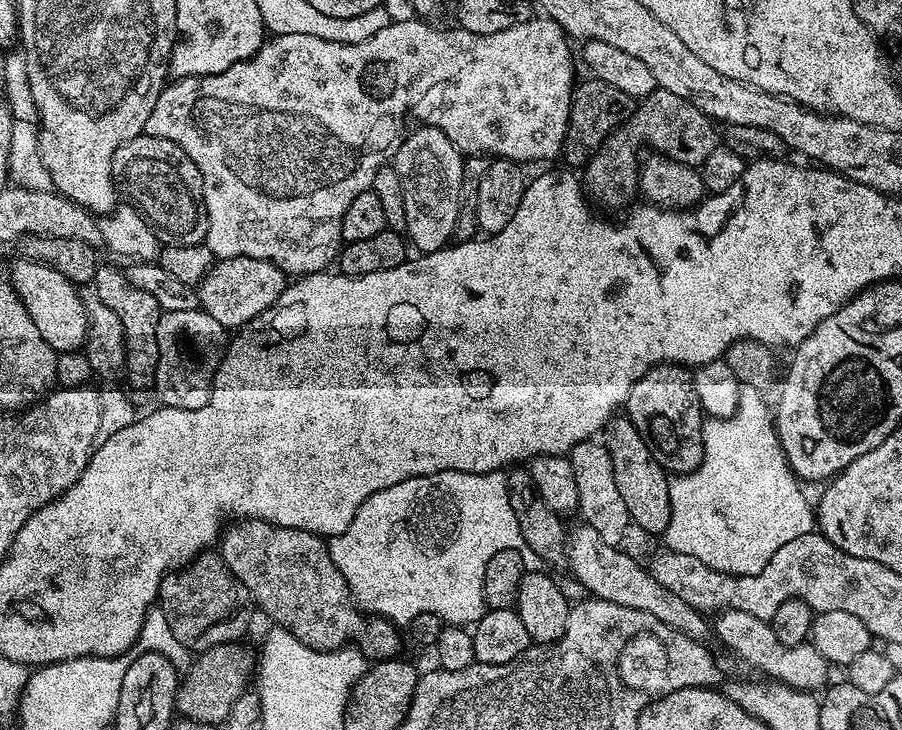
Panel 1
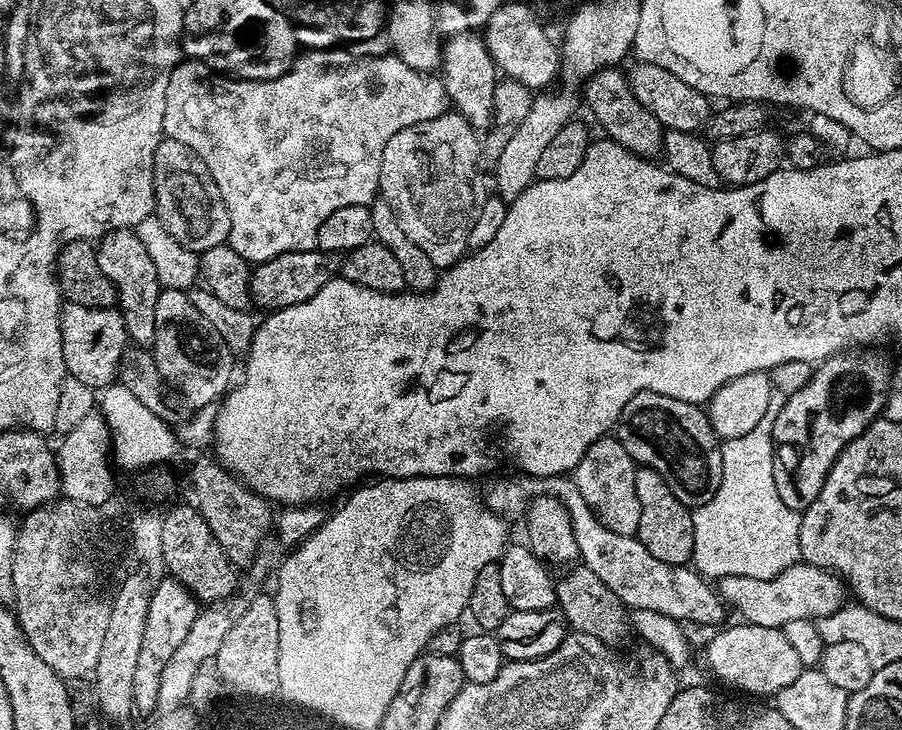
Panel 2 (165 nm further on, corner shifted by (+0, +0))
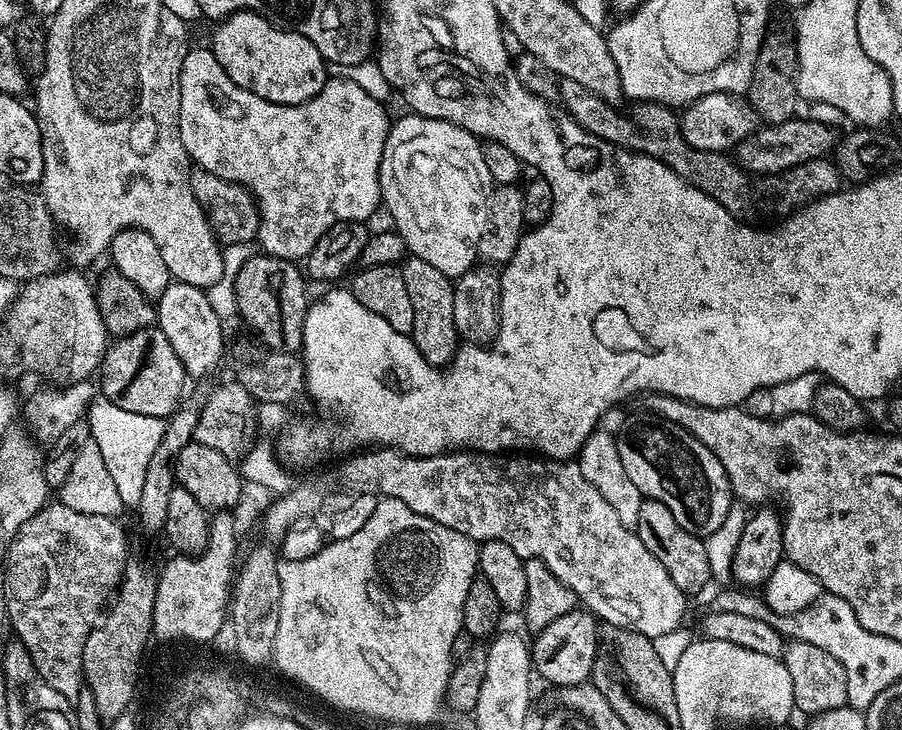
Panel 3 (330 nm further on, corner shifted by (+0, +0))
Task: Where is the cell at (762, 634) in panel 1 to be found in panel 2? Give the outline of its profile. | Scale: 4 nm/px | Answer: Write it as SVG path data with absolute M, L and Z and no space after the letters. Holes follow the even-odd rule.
M527 474L519 478L521 480L498 481L492 488L491 503L508 517L516 516L519 512L521 515L535 496L557 496L570 514L578 556L583 567L594 570L594 574L598 574L598 578L602 578L602 582L610 586L614 594L618 594L625 609L657 611L670 619L679 622L689 620L692 624L716 624L723 618L726 605L720 599L717 589L708 585L711 583L705 577L688 566L658 562L658 558L654 558L650 550L646 550L646 546L642 546L642 542L635 536L614 534L614 530L607 528L596 517L586 498L582 498L575 479L567 475L537 478Z

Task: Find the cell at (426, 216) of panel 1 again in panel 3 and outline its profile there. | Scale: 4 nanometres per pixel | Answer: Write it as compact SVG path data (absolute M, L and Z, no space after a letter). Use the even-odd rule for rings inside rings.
M407 114L400 121L393 123L388 129L388 137L384 143L384 153L382 154L382 162L380 163L380 199L383 207L388 207L388 212L392 215L395 231L404 237L404 243L416 256L421 256L426 262L430 262L432 266L438 266L438 270L442 270L442 274L450 277L464 276L477 263L480 256L480 239L482 234L488 231L488 203L492 201L494 191L494 181L491 176L490 166L485 156L485 145L476 137L473 132L455 123L453 120L439 120L436 117L417 116L415 114Z

